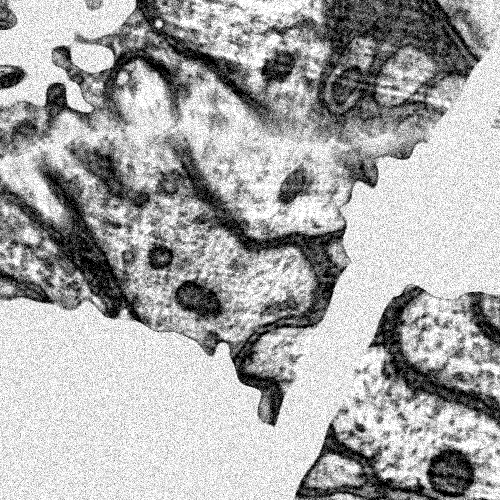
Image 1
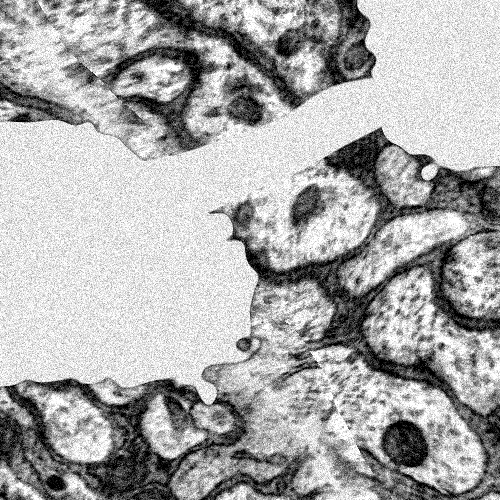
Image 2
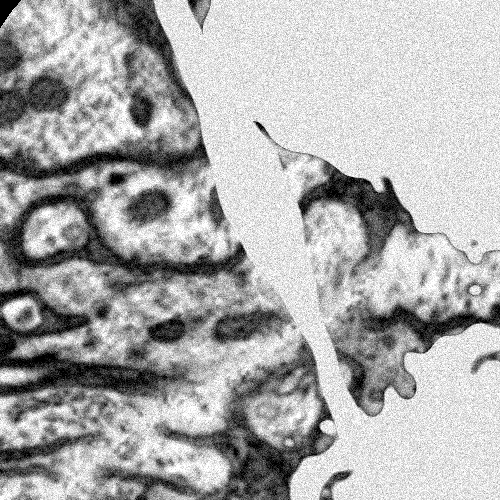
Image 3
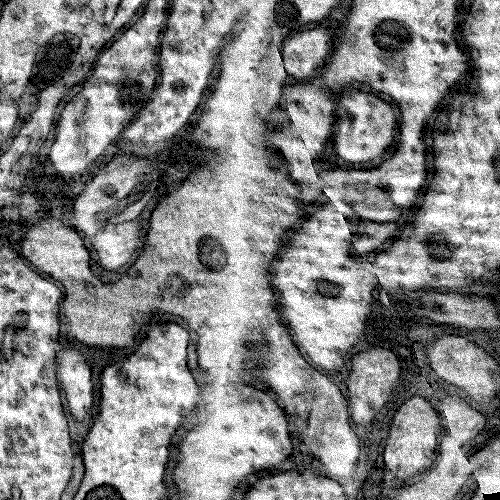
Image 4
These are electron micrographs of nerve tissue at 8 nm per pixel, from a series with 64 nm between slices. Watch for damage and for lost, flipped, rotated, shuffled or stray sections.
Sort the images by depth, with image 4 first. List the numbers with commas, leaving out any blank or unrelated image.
4, 2, 1, 3

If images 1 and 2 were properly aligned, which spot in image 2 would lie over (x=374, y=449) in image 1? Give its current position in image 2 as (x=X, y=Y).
(x=343, y=439)

